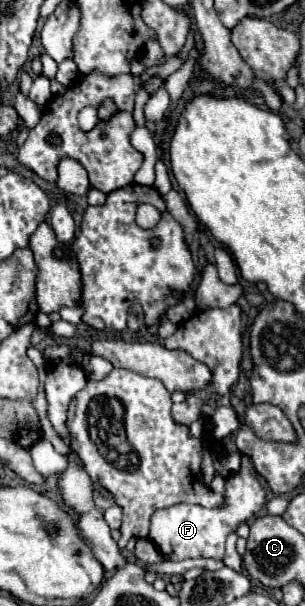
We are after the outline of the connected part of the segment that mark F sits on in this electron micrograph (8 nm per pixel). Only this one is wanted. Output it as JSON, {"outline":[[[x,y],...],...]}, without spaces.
{"outline":[[[242,458],[242,466],[236,474],[226,480],[226,502],[222,508],[202,508],[194,504],[176,504],[170,508],[156,510],[150,518],[148,538],[160,548],[160,552],[168,560],[184,560],[184,558],[224,558],[224,540],[230,532],[238,528],[238,524],[256,516],[264,508],[264,488],[260,486],[252,464],[248,458]]]}

